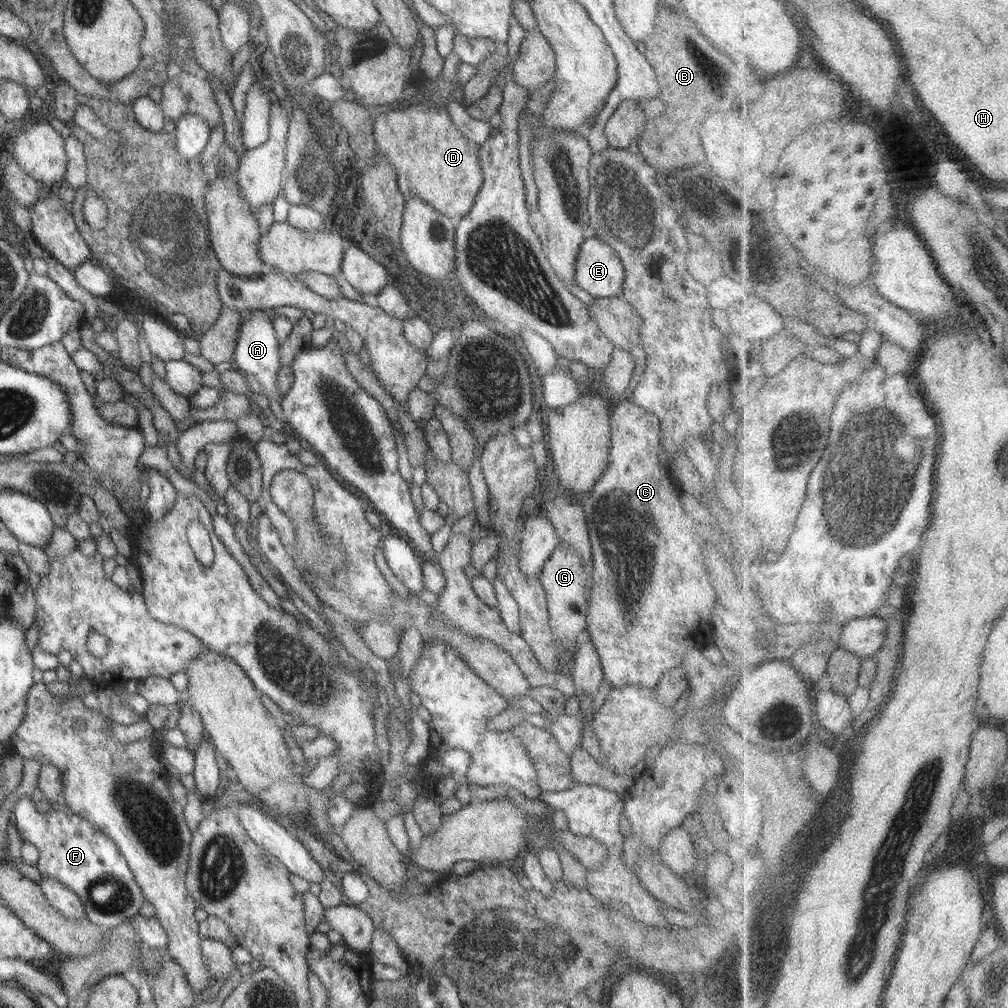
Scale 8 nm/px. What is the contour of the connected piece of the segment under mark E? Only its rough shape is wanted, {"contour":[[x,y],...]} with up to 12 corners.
{"contour":[[590,235],[575,283],[595,298],[619,296],[625,270],[617,252]]}

